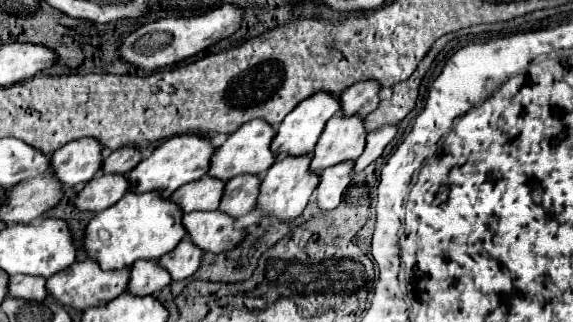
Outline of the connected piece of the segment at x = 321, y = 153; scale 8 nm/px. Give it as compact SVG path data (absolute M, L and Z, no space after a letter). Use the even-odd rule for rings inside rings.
M341 115L329 119L315 145L311 171L319 175L337 163L355 161L365 149L365 135L363 119L341 119Z

